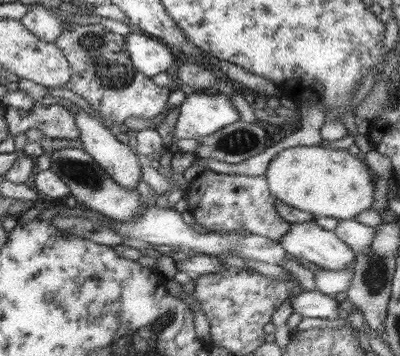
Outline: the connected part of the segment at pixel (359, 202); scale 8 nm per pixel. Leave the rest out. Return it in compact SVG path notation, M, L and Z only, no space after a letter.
M294 146L278 152L267 165L265 174L270 193L281 202L309 212L315 217L330 216L339 220L355 219L361 211L369 210L373 204L375 178L362 158L350 154L347 149L317 146Z

